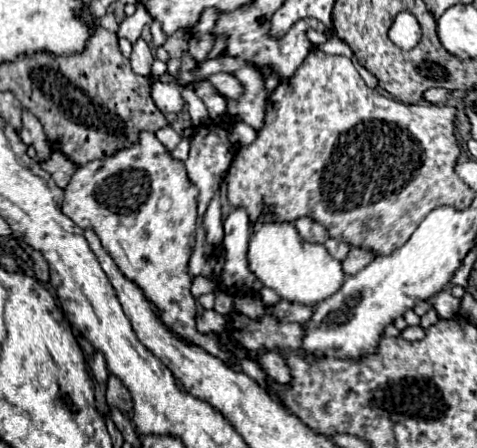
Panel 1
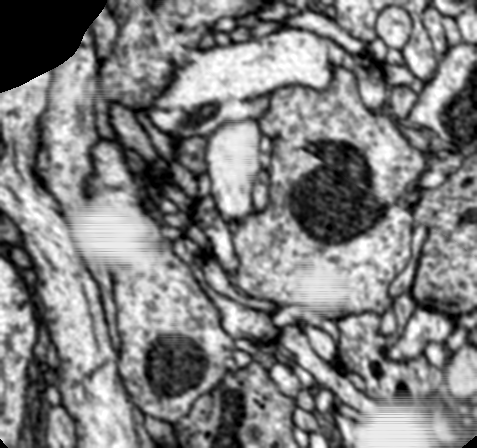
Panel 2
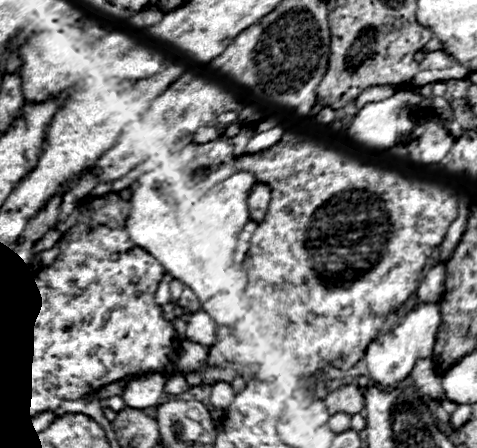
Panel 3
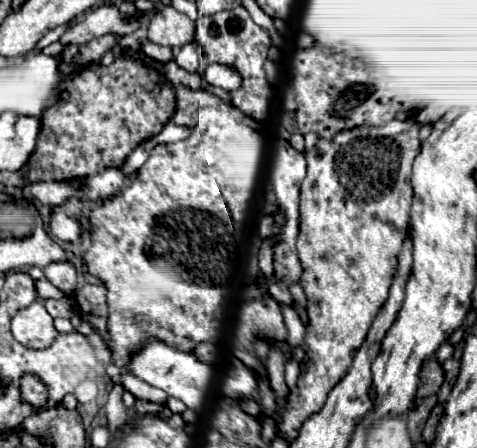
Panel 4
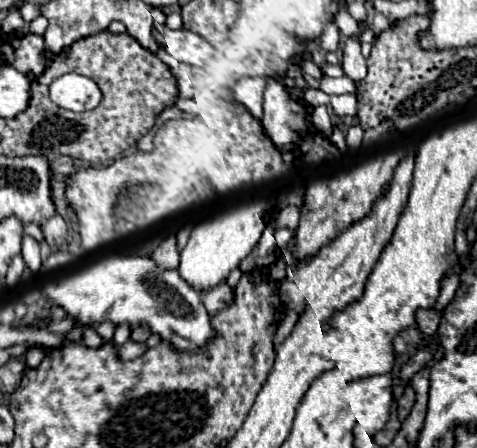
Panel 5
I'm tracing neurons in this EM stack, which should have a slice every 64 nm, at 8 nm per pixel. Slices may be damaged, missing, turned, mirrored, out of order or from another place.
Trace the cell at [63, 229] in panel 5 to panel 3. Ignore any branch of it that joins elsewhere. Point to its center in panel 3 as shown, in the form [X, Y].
[350, 397]

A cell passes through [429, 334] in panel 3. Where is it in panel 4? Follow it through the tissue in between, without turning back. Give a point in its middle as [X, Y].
[65, 226]

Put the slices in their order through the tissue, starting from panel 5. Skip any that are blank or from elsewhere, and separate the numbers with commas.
5, 1, 2, 4, 3

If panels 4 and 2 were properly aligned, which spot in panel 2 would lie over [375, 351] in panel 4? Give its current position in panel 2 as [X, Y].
[69, 215]

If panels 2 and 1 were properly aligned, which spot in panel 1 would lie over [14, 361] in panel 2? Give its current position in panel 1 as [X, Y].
[16, 286]

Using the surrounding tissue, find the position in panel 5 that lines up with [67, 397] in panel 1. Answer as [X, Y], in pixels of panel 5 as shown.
[469, 341]

